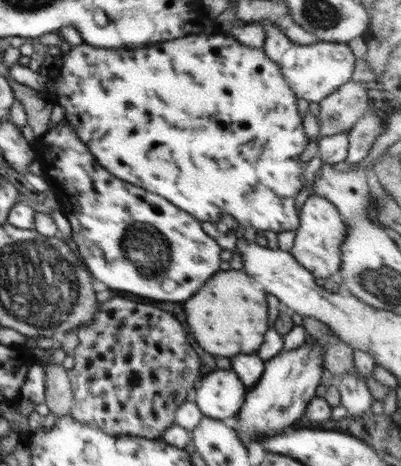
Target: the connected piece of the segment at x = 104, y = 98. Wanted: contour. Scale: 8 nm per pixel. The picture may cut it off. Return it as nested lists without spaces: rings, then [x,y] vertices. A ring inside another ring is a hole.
[[[201,30],[175,41],[159,43],[159,47],[153,45],[153,47],[127,51],[127,49],[103,49],[83,43],[72,46],[71,52],[62,53],[61,56],[63,63],[58,74],[47,79],[47,85],[52,91],[43,94],[55,105],[61,105],[64,109],[64,120],[71,125],[75,135],[79,136],[87,151],[91,151],[91,155],[103,169],[107,169],[123,181],[129,181],[133,185],[139,185],[151,193],[164,197],[201,223],[209,222],[216,225],[222,221],[236,230],[239,226],[245,229],[254,227],[256,230],[273,231],[277,235],[285,231],[296,231],[299,228],[300,212],[295,207],[295,196],[305,188],[301,155],[309,144],[309,139],[303,126],[304,117],[298,110],[297,97],[291,92],[279,66],[267,57],[263,48],[247,47],[231,36],[216,31]]]

